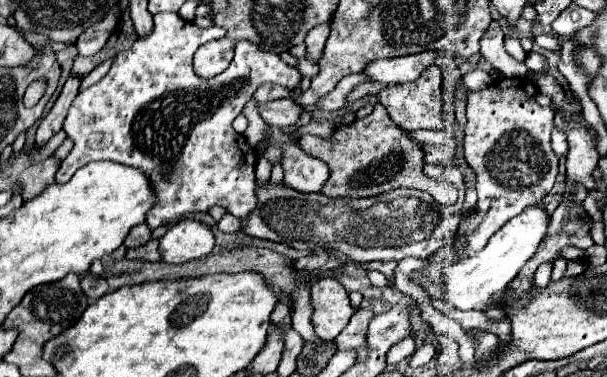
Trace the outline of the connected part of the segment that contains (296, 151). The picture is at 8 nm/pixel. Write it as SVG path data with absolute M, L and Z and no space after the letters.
M298 142L284 144L284 184L300 192L320 192L324 180L328 180L328 166L300 150Z

